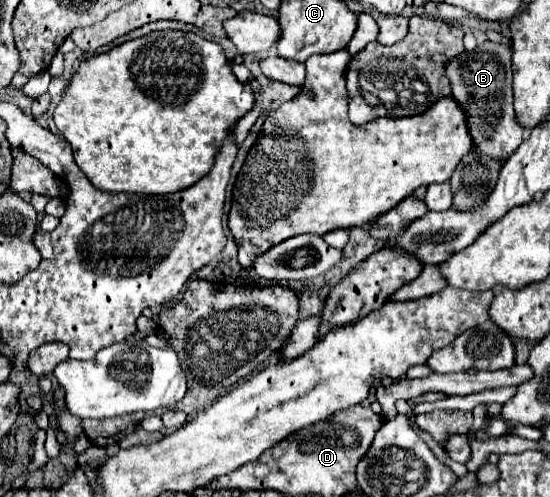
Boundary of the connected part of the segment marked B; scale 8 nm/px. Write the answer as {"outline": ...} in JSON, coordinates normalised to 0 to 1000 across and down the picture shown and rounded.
{"outline":[[[882,85],[864,105],[842,105],[813,129],[813,157],[824,173],[824,197],[845,217],[853,237],[853,266],[864,282],[864,302],[907,322],[911,330],[951,286],[951,258],[936,241],[933,181],[929,181],[929,93]]]}

